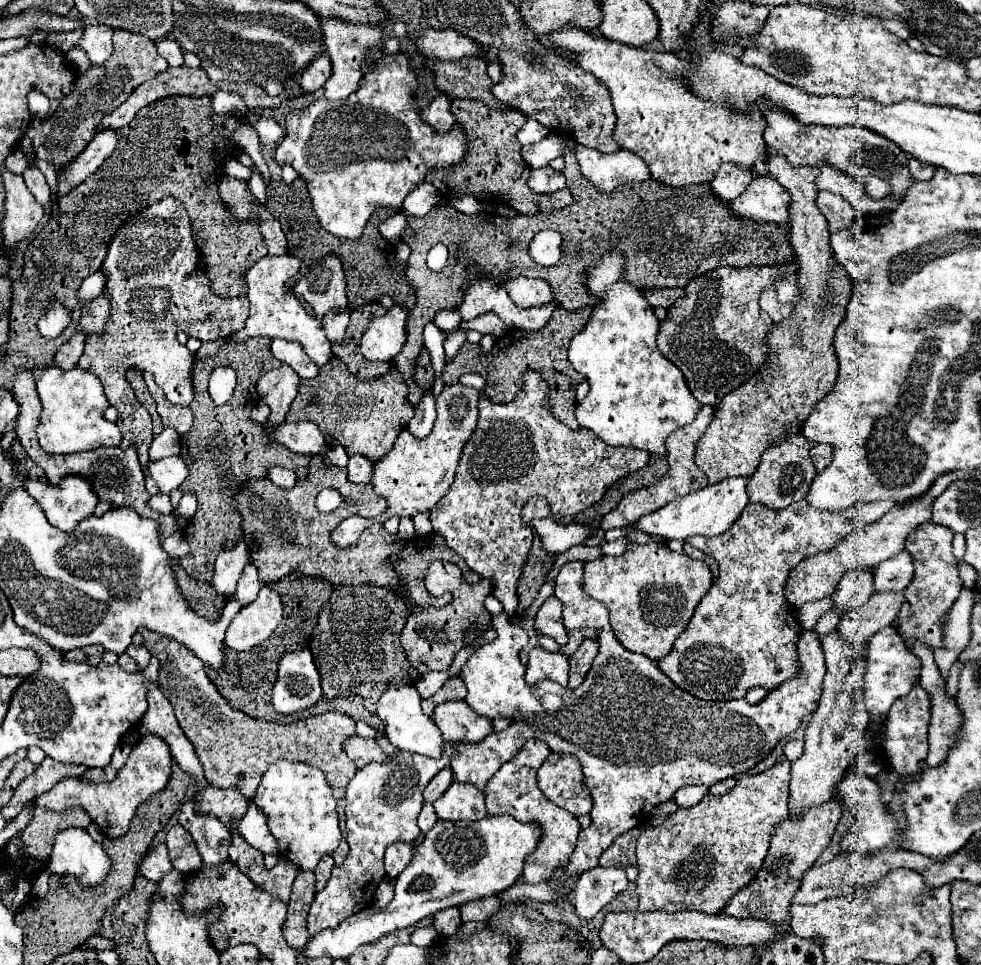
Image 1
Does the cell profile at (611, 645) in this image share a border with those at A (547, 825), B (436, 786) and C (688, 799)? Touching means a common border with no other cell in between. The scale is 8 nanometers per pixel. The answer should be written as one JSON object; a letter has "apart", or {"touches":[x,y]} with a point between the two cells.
{"A":{"touches":[517,752]},"B":{"touches":[452,774]},"C":{"touches":[690,785]}}

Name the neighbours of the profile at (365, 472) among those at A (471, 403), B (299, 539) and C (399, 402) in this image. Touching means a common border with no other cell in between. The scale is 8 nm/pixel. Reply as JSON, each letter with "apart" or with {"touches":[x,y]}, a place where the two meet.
{"A":{"touches":[372,473]},"B":{"touches":[354,482]},"C":{"touches":[363,456]}}

